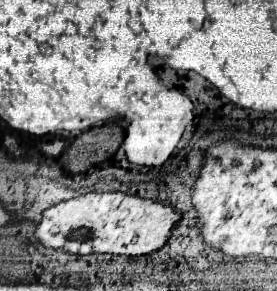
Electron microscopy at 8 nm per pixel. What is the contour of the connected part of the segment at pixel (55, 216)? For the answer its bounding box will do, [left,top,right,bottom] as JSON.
[36,192,182,256]

